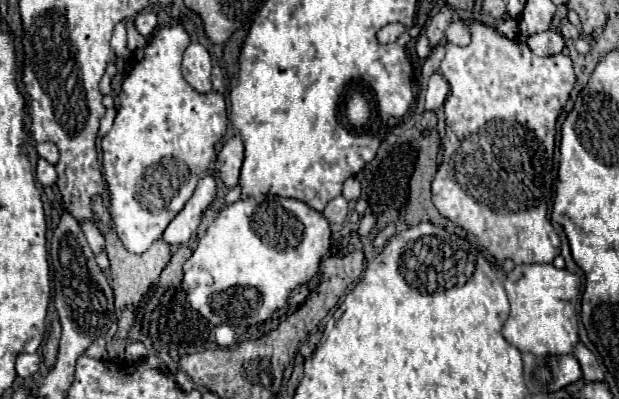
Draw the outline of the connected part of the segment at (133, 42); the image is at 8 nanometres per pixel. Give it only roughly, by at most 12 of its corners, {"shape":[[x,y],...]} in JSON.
{"shape":[[126,20],[128,48],[142,48],[148,42],[132,20]]}

